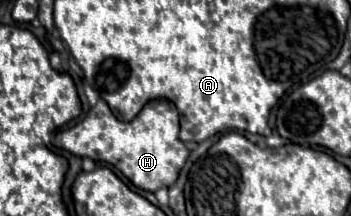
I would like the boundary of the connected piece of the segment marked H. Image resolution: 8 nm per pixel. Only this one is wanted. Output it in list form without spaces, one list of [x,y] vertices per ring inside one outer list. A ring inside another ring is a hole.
[[[98,101],[78,125],[58,131],[52,145],[72,155],[112,165],[138,189],[152,193],[160,187],[170,187],[188,157],[186,145],[178,139],[178,109],[170,101],[150,101],[130,123],[118,121],[110,107]]]

